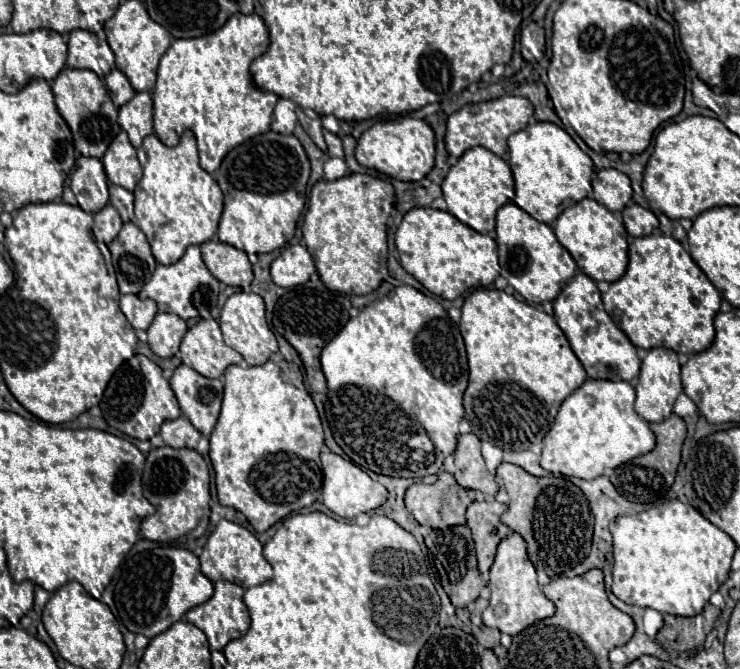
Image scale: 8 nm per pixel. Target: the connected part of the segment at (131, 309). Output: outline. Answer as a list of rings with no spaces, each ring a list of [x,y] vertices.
[[[134,294],[120,296],[120,310],[124,312],[134,330],[148,330],[158,312],[154,300],[140,300]]]

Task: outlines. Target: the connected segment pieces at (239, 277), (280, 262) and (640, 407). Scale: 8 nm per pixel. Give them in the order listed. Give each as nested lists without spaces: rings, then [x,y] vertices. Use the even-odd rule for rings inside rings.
[[[218,240],[204,242],[200,248],[202,260],[216,280],[220,280],[226,286],[238,286],[244,292],[250,292],[254,274],[246,252]]]
[[[286,246],[282,254],[272,262],[270,276],[276,286],[290,288],[304,284],[316,272],[314,260],[306,246]]]
[[[652,348],[642,360],[638,384],[636,384],[636,412],[648,422],[662,422],[672,414],[676,398],[682,394],[680,362],[678,354],[668,348]]]

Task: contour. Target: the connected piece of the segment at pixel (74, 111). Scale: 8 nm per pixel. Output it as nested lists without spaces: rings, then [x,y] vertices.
[[[64,68],[56,80],[52,82],[54,100],[58,106],[58,112],[66,120],[66,124],[72,130],[74,146],[82,156],[94,156],[102,158],[108,150],[108,144],[116,138],[120,132],[118,126],[118,108],[112,104],[106,84],[102,78],[98,78],[92,70],[72,70]]]

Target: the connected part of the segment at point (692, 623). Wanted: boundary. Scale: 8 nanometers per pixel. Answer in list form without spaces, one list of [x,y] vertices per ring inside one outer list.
[[[707,604],[702,613],[695,617],[664,616],[664,628],[658,632],[656,640],[666,648],[674,652],[696,652],[706,638],[706,632],[712,630],[712,624],[721,610],[711,604]]]

